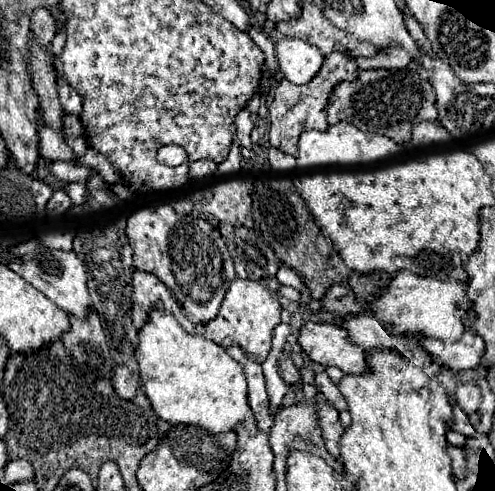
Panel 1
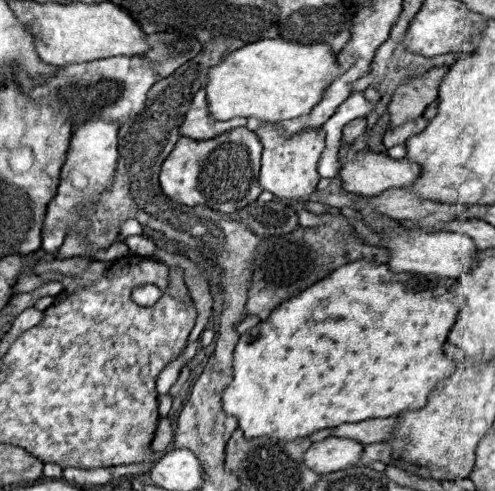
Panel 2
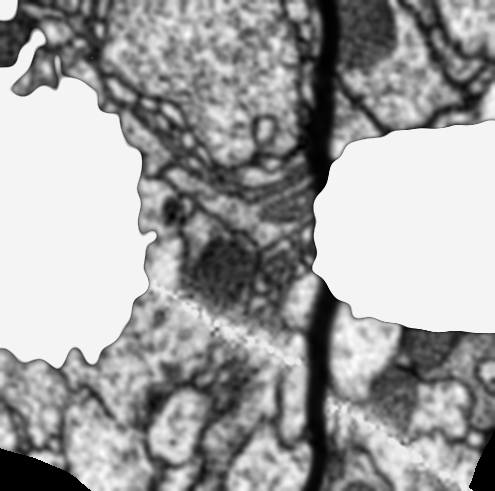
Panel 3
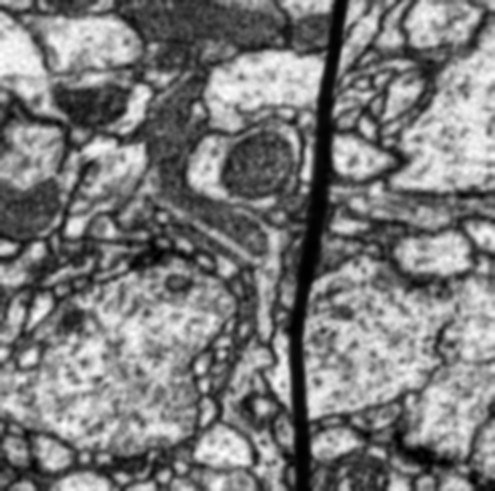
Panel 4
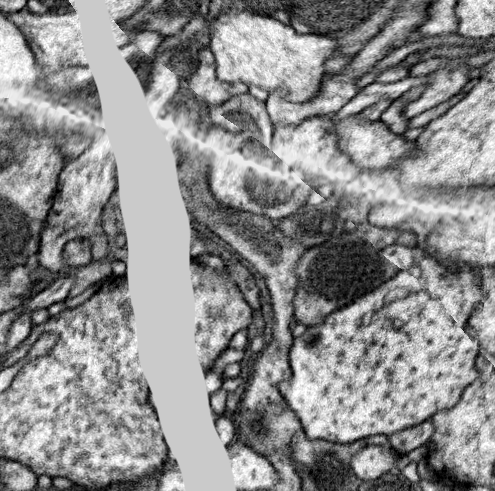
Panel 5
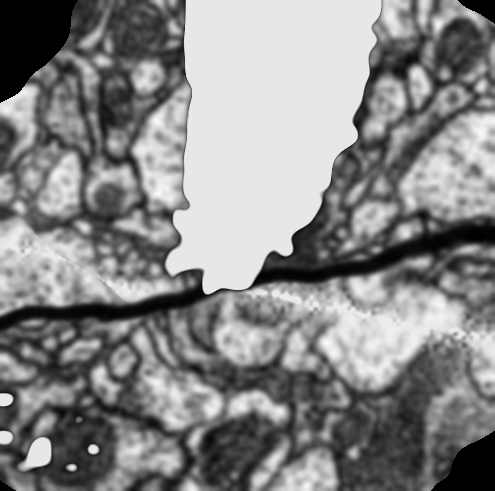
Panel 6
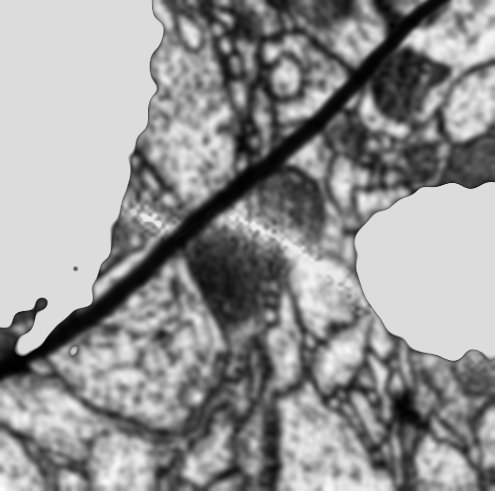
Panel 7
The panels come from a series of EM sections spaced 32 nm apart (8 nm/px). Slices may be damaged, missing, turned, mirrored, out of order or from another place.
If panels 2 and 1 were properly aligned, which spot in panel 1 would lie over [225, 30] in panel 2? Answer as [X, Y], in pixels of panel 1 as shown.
[121, 407]

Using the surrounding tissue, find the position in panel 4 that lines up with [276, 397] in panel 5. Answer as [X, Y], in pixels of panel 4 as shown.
[259, 380]

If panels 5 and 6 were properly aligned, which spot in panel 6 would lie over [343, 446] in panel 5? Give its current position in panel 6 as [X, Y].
[144, 112]

